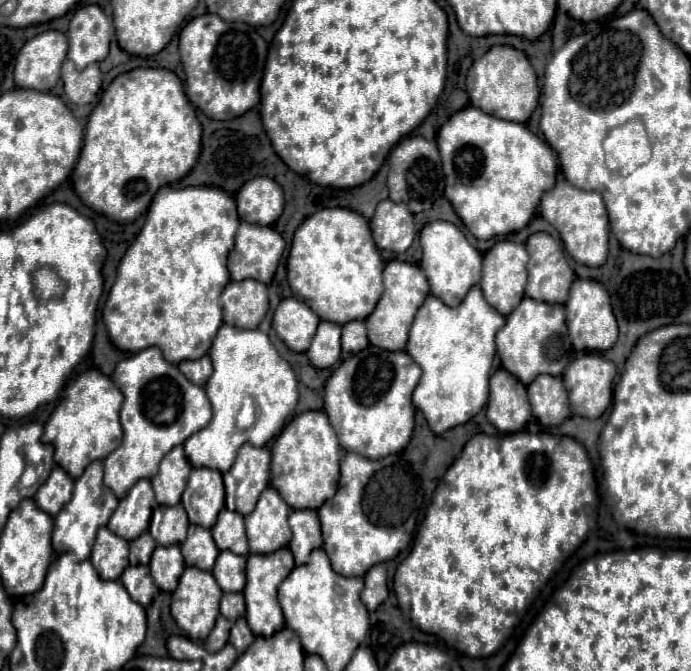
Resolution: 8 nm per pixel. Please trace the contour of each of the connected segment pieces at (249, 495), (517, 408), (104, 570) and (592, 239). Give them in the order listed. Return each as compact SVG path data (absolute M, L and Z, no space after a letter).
M243 444L239 448L235 464L231 466L228 472L223 474L225 506L227 509L247 516L255 508L261 492L269 484L269 462L271 462L271 452L265 446L257 448L257 446L251 446L251 444Z
M499 368L491 380L491 394L487 402L487 418L501 432L519 432L525 428L531 406L527 388L507 370Z
M99 528L91 552L91 564L103 580L117 580L123 568L129 566L129 542L115 536L109 528Z
M559 180L551 190L547 190L539 204L539 214L557 228L567 254L585 266L601 266L609 252L609 220L605 204L599 192L587 192L571 186L567 180Z

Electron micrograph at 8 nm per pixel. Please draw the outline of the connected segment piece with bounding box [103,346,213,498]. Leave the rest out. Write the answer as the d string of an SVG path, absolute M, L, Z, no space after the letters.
M157 346L141 350L137 356L125 358L115 366L113 382L123 394L121 426L123 440L105 460L105 486L119 498L135 480L153 478L159 460L173 448L183 444L199 428L205 428L213 416L205 388L191 384L175 364L169 364Z

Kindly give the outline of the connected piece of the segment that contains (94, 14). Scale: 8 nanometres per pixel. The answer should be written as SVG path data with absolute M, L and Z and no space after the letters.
M87 4L77 8L69 22L67 58L79 70L87 68L89 64L103 62L109 54L113 34L113 24L99 6Z

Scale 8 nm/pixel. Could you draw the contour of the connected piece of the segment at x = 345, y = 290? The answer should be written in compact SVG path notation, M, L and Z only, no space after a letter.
M323 208L305 218L305 222L295 230L293 244L287 258L287 280L297 300L303 300L321 320L335 324L347 324L351 320L365 320L383 294L383 260L375 242L371 240L369 222L347 208Z

